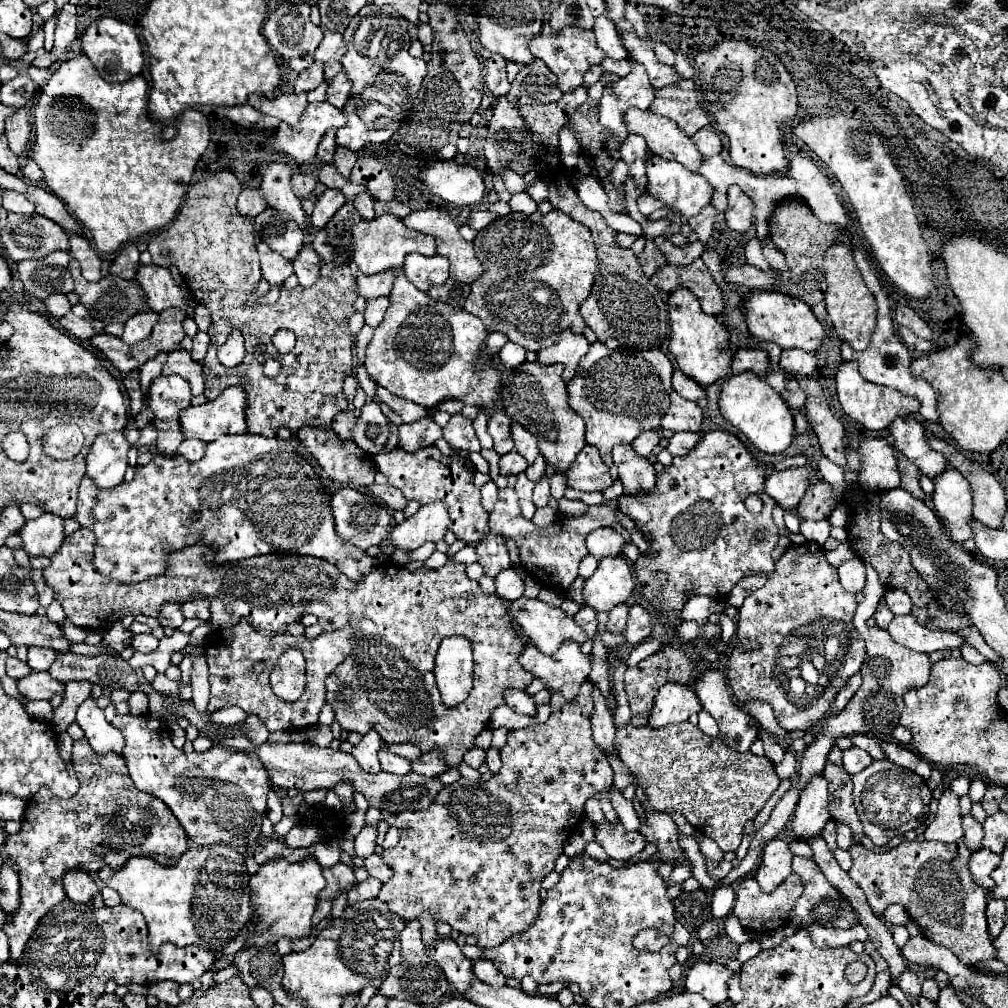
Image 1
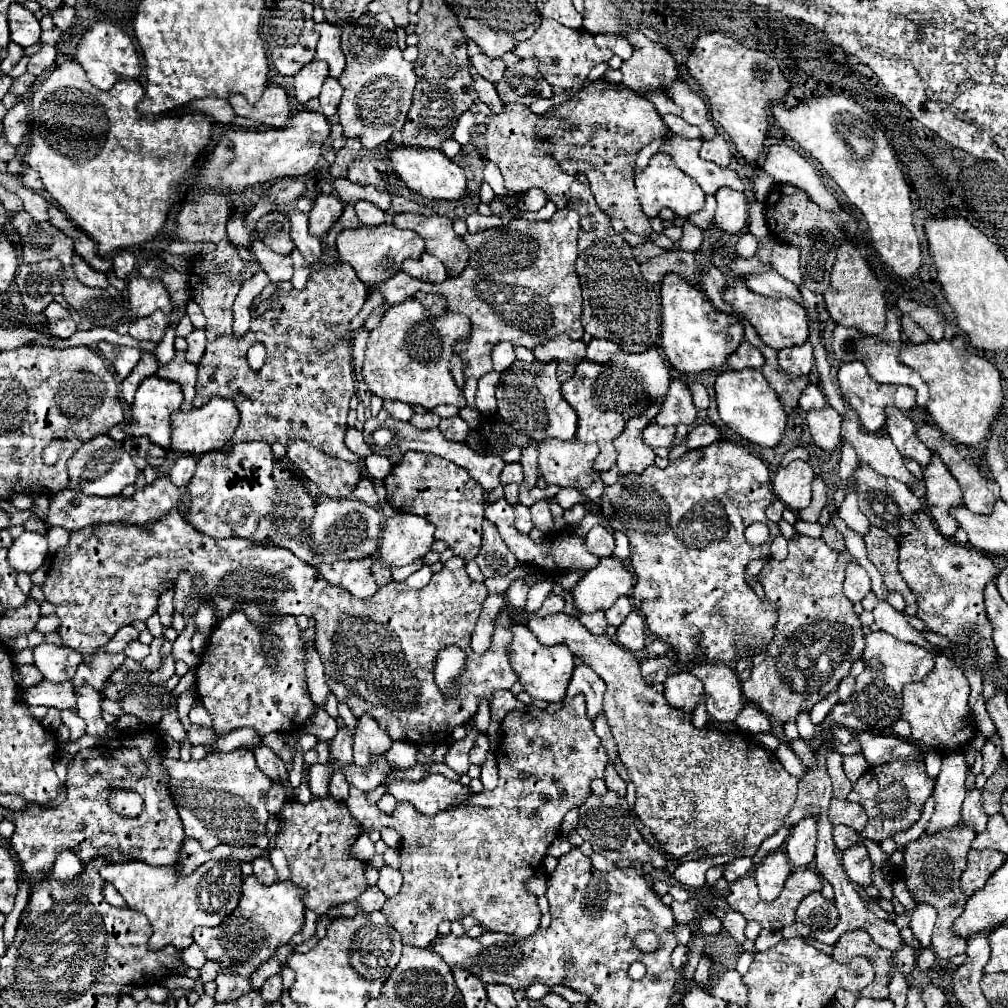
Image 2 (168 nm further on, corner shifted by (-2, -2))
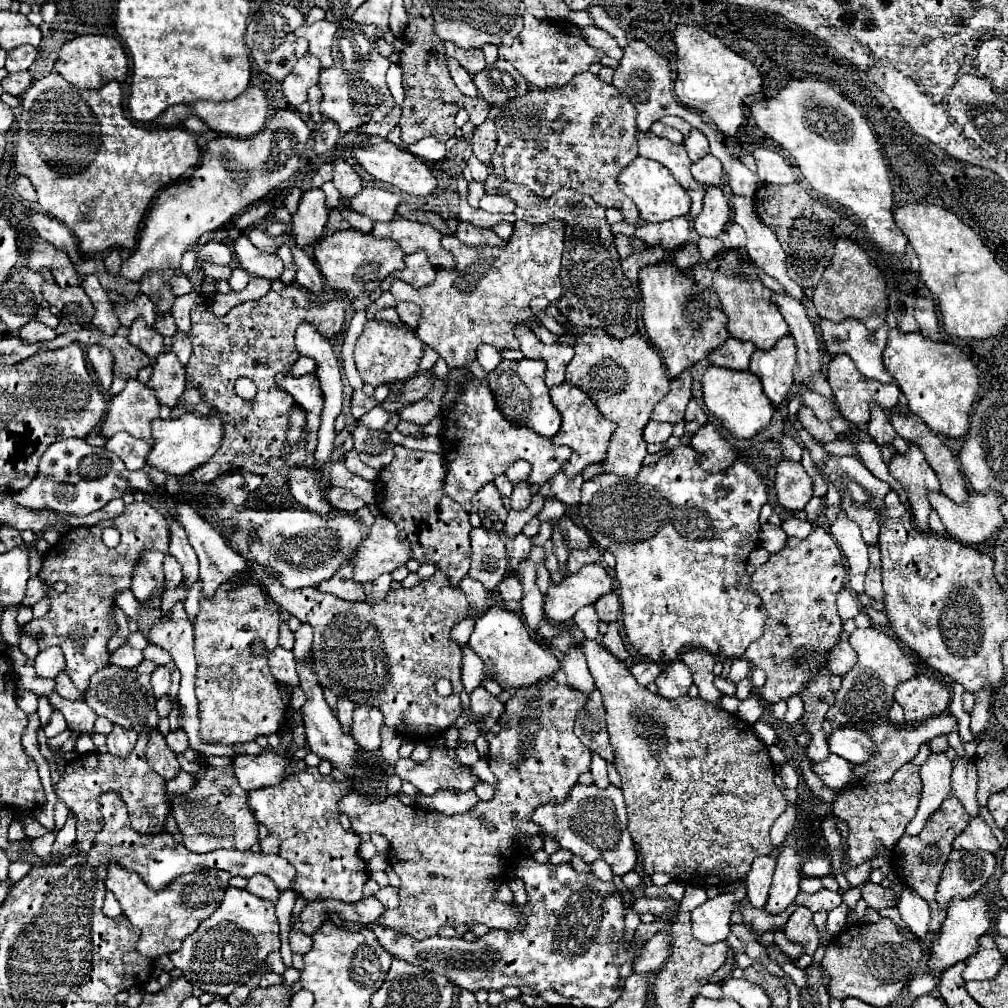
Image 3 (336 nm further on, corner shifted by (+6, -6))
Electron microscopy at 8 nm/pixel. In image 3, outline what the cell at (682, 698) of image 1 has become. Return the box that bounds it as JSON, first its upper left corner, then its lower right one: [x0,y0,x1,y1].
[655,660,693,698]

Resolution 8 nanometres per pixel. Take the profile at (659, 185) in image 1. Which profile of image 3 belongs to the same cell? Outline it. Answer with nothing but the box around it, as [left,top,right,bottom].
[617,156,691,222]

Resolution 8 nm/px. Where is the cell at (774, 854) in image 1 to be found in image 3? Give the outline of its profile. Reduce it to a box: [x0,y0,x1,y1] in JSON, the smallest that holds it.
[745,856,775,908]

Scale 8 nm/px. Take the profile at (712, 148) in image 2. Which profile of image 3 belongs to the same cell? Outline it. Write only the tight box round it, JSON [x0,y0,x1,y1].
[691,154,723,186]

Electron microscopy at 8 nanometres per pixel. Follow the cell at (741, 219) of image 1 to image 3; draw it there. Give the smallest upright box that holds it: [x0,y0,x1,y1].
[693,186,731,238]

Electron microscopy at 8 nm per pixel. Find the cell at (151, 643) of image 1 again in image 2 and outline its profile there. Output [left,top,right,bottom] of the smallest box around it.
[125,640,149,662]

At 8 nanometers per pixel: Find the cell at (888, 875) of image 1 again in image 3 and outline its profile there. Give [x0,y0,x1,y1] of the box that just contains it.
[891,794,971,932]

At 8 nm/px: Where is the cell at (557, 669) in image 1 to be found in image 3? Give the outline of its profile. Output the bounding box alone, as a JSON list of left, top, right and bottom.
[469,606,559,690]

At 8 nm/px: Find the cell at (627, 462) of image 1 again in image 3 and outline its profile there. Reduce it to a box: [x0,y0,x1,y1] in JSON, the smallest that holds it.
[545,304,669,478]

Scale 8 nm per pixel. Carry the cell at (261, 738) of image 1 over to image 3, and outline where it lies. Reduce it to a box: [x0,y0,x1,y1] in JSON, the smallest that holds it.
[167,730,189,754]

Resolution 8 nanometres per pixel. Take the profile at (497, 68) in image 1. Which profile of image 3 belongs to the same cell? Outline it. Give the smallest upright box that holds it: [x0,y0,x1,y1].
[455,48,485,74]

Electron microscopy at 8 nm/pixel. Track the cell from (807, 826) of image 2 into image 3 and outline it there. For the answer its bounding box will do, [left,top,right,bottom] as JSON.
[765,846,801,914]

